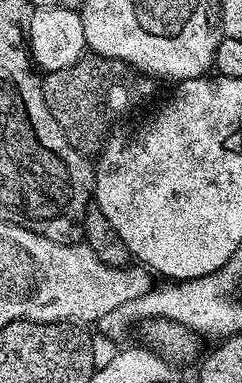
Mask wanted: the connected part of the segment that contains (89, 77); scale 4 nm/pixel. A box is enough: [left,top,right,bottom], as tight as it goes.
[41,52,155,156]

